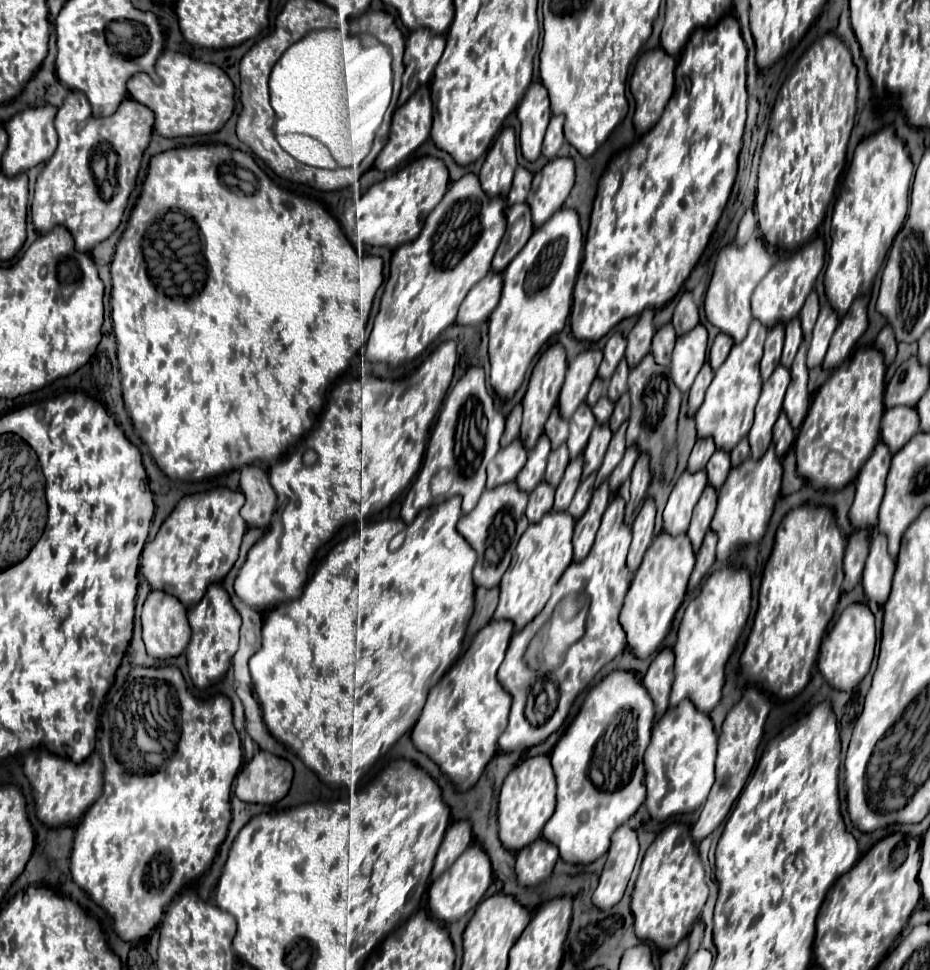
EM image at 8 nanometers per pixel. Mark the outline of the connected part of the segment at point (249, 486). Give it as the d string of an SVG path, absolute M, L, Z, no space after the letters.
M259 466L241 468L241 492L245 494L245 506L241 516L249 528L269 528L277 496L269 484L269 476Z

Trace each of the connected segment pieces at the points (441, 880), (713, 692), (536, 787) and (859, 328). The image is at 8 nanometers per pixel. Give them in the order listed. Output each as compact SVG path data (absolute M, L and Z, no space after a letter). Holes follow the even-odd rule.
M475 842L457 858L457 862L449 868L449 872L439 876L431 884L431 888L429 888L429 912L431 912L431 916L435 920L439 920L441 924L461 920L469 910L473 910L481 902L481 898L487 892L487 888L491 886L491 882L493 882L493 870L491 870L489 856ZM445 886L447 886L447 890L445 890Z
M723 568L711 574L701 588L701 594L691 600L679 626L675 652L675 682L671 690L671 706L689 698L695 708L709 714L721 700L725 682L725 664L737 644L737 638L747 622L751 608L751 580L747 570Z
M535 756L515 766L503 782L499 794L499 838L509 852L519 852L525 844L541 838L545 822L555 812L555 774L549 756Z
M857 298L851 310L839 322L831 338L827 356L823 360L823 368L833 370L841 366L849 358L849 354L853 352L857 340L863 336L865 330L867 330L867 298Z

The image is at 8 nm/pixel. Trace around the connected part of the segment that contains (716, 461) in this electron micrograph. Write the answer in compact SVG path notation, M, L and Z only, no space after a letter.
M717 450L709 464L707 464L707 476L709 476L709 484L719 490L721 484L725 484L725 476L729 474L729 468L731 468L731 462L729 462L729 454L723 452L723 450Z

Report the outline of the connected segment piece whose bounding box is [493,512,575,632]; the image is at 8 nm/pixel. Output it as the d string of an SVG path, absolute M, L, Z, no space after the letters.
M549 512L541 522L531 524L525 530L515 550L515 562L501 580L501 598L493 616L495 620L511 620L515 624L515 632L519 632L545 608L553 586L573 562L573 526L575 520L569 512Z

